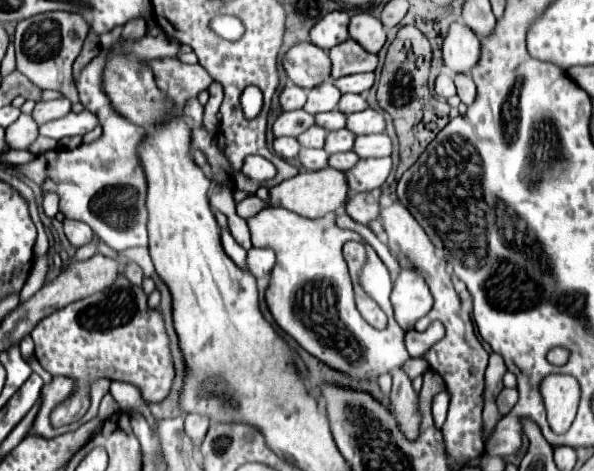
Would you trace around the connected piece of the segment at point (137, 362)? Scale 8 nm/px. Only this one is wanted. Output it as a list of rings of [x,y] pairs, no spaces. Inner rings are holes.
[[[125,276],[117,278],[117,282],[97,292],[89,298],[77,300],[61,310],[55,310],[53,314],[45,316],[33,330],[31,336],[35,340],[35,356],[39,364],[51,374],[51,376],[69,376],[75,380],[75,388],[80,393],[73,393],[73,399],[57,404],[57,408],[51,412],[51,424],[55,428],[77,422],[83,418],[83,414],[89,410],[90,398],[89,387],[93,380],[107,378],[107,380],[123,380],[131,382],[141,388],[143,398],[147,402],[161,402],[171,388],[173,382],[173,364],[169,356],[169,340],[165,334],[165,326],[161,320],[161,314],[157,310],[149,310],[147,296],[141,286],[133,286]]]

